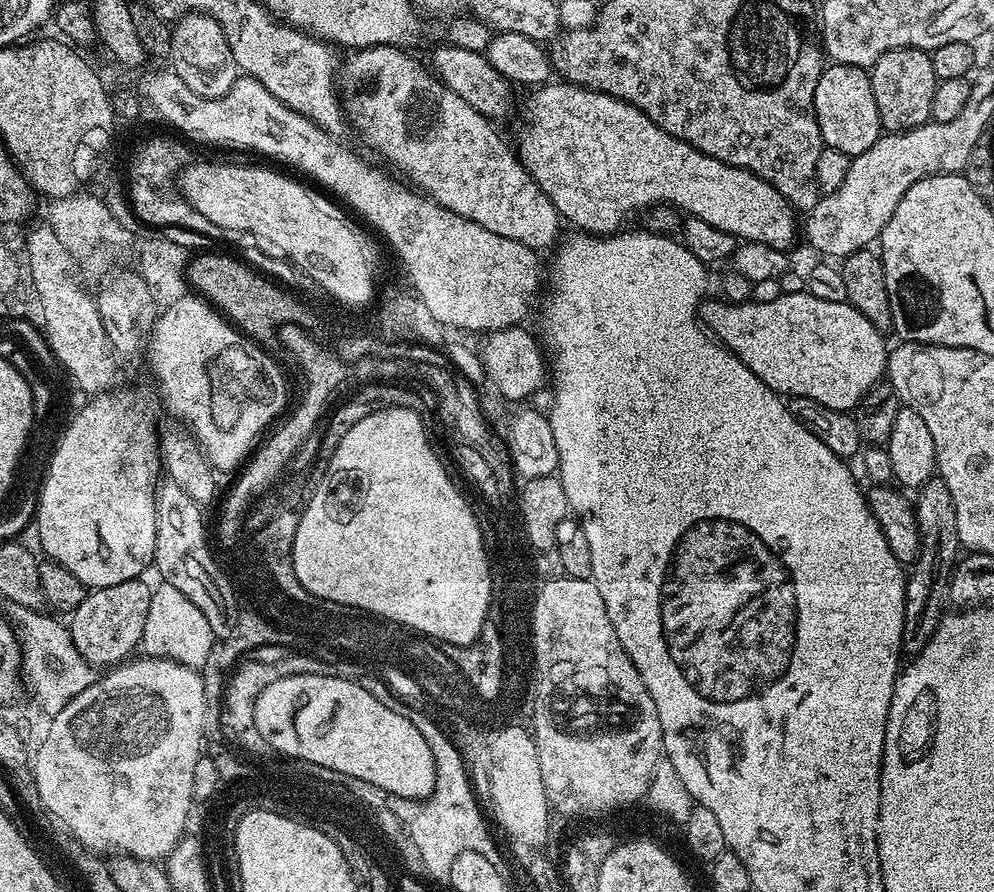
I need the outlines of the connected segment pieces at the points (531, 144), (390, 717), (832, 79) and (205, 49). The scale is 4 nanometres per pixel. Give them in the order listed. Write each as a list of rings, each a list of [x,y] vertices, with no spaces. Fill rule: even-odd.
[[[549,82],[539,85],[533,91],[536,93],[533,94],[532,100],[525,102],[524,125],[520,128],[520,148],[518,147],[518,155],[522,166],[532,173],[534,182],[538,182],[538,186],[546,194],[546,198],[550,198],[550,202],[554,202],[554,206],[559,210],[561,217],[567,223],[569,220],[573,224],[571,226],[573,229],[594,236],[610,236],[614,232],[629,227],[628,219],[635,214],[636,208],[652,208],[655,204],[673,204],[674,207],[681,208],[684,214],[702,218],[702,222],[710,222],[710,226],[718,226],[718,230],[726,230],[726,234],[735,236],[741,241],[750,244],[765,244],[766,246],[774,246],[781,250],[788,250],[791,249],[790,246],[795,242],[796,236],[798,240],[797,213],[794,211],[792,205],[786,202],[786,198],[782,198],[782,194],[778,194],[778,190],[774,190],[774,186],[770,186],[770,182],[758,178],[755,174],[747,172],[744,168],[735,168],[718,158],[710,158],[706,154],[702,154],[694,146],[687,144],[685,140],[679,140],[670,134],[666,134],[666,130],[662,130],[653,120],[646,118],[646,114],[642,114],[642,110],[630,106],[625,100],[619,100],[610,94],[595,92],[592,88],[580,88],[576,84],[569,84],[567,82],[556,83]]]
[[[290,674],[286,678],[278,678],[278,682],[271,682],[262,691],[257,692],[254,702],[254,722],[256,723],[259,734],[266,740],[276,753],[285,758],[291,758],[303,763],[316,763],[318,766],[330,767],[332,770],[338,770],[339,773],[350,774],[350,778],[361,779],[362,782],[370,786],[376,786],[389,797],[401,796],[410,800],[426,801],[429,794],[436,789],[436,763],[434,754],[430,750],[430,742],[422,738],[422,730],[410,722],[408,715],[395,713],[389,707],[382,705],[374,698],[374,694],[368,689],[364,689],[360,682],[356,680],[344,680],[341,676],[327,676],[326,674]]]
[[[829,63],[814,86],[814,114],[825,145],[842,150],[847,156],[857,156],[882,138],[878,102],[874,102],[871,75],[865,69],[849,64]]]
[[[188,13],[172,28],[171,69],[200,97],[218,98],[227,94],[240,75],[237,60],[228,39],[216,19],[200,13]]]

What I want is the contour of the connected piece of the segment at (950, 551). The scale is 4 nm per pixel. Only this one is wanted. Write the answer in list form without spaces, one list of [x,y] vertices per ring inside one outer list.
[[[934,475],[917,491],[916,513],[918,555],[905,581],[904,628],[901,649],[910,656],[921,652],[940,625],[944,616],[943,602],[948,579],[957,563],[960,540],[956,528],[956,512],[948,485],[940,475]]]

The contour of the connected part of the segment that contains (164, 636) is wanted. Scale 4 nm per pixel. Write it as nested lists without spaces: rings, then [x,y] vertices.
[[[162,582],[152,591],[146,627],[143,630],[141,649],[147,656],[178,661],[187,668],[200,670],[209,663],[212,653],[210,629],[206,616],[197,604],[192,603],[180,590]]]

